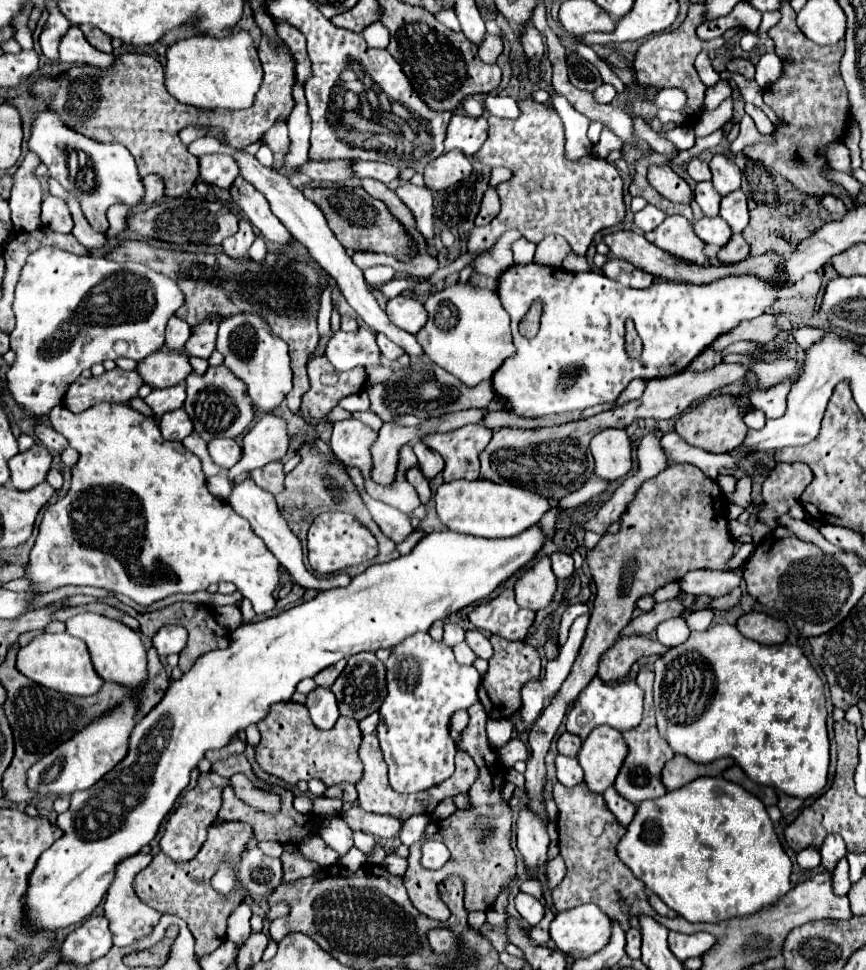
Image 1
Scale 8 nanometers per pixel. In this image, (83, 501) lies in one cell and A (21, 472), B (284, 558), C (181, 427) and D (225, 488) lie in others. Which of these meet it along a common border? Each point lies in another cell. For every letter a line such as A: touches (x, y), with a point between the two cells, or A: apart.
A: apart
B: touches (256, 534)
C: touches (163, 436)
D: touches (212, 493)

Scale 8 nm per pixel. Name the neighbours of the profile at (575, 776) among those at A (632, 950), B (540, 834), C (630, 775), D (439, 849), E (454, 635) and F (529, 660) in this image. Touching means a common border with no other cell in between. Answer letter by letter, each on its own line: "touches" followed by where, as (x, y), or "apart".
A: apart
B: apart
C: apart
D: apart
E: apart
F: apart

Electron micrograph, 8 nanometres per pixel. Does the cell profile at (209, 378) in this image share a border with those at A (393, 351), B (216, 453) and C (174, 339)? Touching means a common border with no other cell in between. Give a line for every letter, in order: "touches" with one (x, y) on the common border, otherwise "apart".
A: apart
B: touches (221, 437)
C: apart

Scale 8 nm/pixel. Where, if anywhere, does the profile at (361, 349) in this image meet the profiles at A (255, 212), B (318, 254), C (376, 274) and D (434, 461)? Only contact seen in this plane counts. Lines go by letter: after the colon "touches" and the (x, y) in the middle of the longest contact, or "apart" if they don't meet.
A: apart
B: touches (369, 327)
C: apart
D: apart

